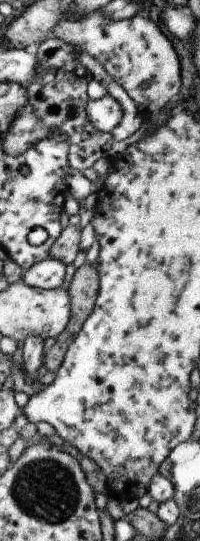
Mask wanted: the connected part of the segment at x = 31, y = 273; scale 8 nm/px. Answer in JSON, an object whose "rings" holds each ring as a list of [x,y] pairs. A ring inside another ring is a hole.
{"rings":[[[47,258],[22,272],[21,280],[33,288],[56,289],[65,278],[65,265],[58,260]]]}

